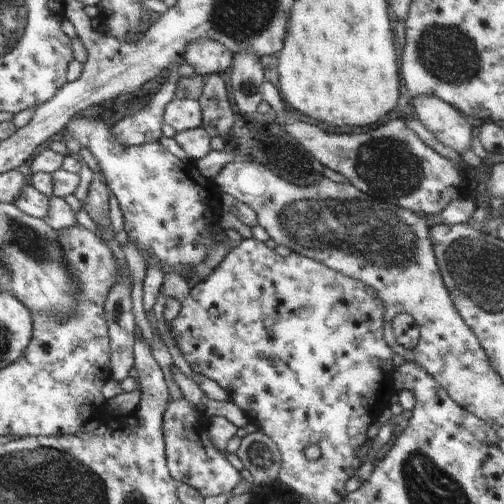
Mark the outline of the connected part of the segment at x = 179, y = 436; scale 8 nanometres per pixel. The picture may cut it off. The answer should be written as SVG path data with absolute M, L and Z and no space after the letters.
M169 396L163 418L161 418L161 434L165 442L165 462L171 478L175 478L175 484L187 484L195 488L203 498L205 496L217 496L217 494L231 494L233 486L239 482L239 470L235 470L227 460L225 452L217 450L203 428L201 418L197 418L199 412L183 398L173 400Z

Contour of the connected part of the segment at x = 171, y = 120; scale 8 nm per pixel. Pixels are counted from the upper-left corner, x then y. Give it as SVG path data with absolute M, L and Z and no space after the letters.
M171 100L163 110L163 124L171 126L175 134L189 132L201 126L201 108L195 100Z

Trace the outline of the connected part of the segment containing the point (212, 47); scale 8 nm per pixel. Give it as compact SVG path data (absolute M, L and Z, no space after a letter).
M195 42L185 46L185 62L195 70L197 76L219 74L231 66L233 54L219 42Z

